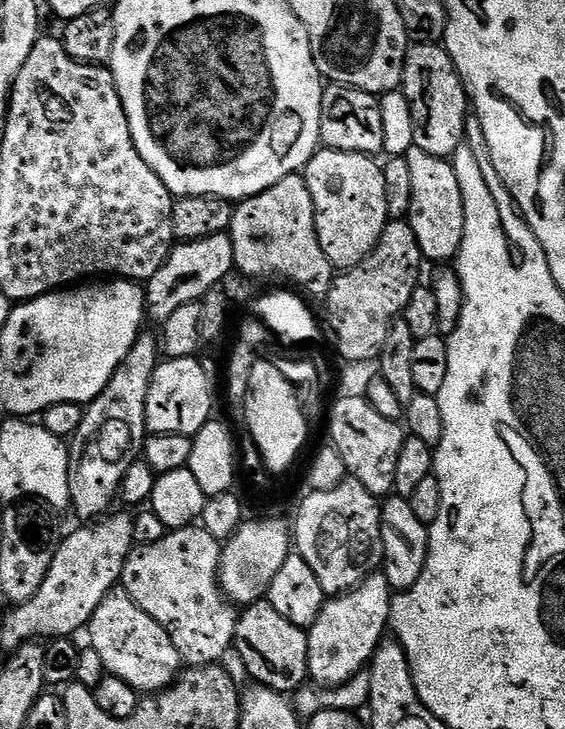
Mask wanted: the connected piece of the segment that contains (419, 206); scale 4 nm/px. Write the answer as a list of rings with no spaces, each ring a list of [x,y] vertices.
[[[418,147],[410,149],[407,157],[414,189],[406,217],[408,225],[414,230],[414,238],[418,238],[425,261],[455,261],[460,239],[464,236],[464,207],[462,190],[458,190],[458,178],[454,175],[451,159],[426,154],[426,150]]]

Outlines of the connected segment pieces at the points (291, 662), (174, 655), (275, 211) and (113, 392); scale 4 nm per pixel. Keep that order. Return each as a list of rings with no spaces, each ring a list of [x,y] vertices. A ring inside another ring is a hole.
[[[267,598],[247,605],[239,613],[234,652],[240,655],[245,670],[256,679],[253,681],[257,685],[273,688],[275,692],[295,693],[303,689],[309,679],[307,631],[282,618]]]
[[[123,590],[109,592],[107,598],[98,606],[98,610],[94,610],[86,635],[92,639],[89,640],[90,647],[102,658],[105,673],[122,678],[122,682],[134,686],[141,694],[160,692],[163,688],[167,688],[182,671],[182,661],[178,650],[174,650],[174,642],[170,642],[170,634],[166,634],[166,630],[162,630],[162,626],[158,626],[158,622],[154,622],[154,618],[150,618],[150,614],[146,614],[146,610],[137,606]]]
[[[303,175],[282,178],[282,182],[274,182],[270,190],[262,190],[262,194],[239,201],[235,209],[230,235],[234,246],[234,268],[237,273],[253,276],[256,280],[289,280],[290,283],[297,284],[292,286],[297,289],[305,288],[312,296],[327,297],[334,279],[334,269],[326,254],[322,254],[322,246],[318,242],[314,202]]]
[[[148,330],[141,331],[102,394],[85,407],[82,426],[71,437],[68,450],[70,508],[84,519],[81,521],[95,522],[113,511],[126,470],[141,459],[146,439],[146,394],[157,363],[157,337],[155,340]]]

